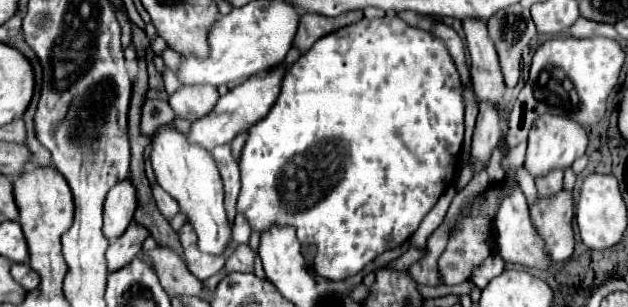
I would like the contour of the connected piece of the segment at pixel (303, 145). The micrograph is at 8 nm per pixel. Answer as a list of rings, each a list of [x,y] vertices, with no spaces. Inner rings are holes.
[[[376,17],[376,19],[362,19],[360,23],[346,25],[314,43],[314,47],[304,53],[284,75],[282,91],[268,115],[258,121],[246,137],[246,145],[240,157],[240,173],[242,173],[242,189],[238,195],[238,211],[246,215],[250,227],[256,231],[266,231],[270,225],[294,225],[298,231],[300,243],[316,245],[314,257],[314,271],[326,279],[342,281],[354,277],[362,271],[368,263],[372,263],[378,255],[386,249],[400,247],[420,225],[426,213],[436,205],[438,197],[444,193],[448,183],[454,183],[456,175],[456,159],[462,149],[464,141],[464,97],[462,97],[462,83],[454,61],[430,31],[410,27],[400,17]]]

